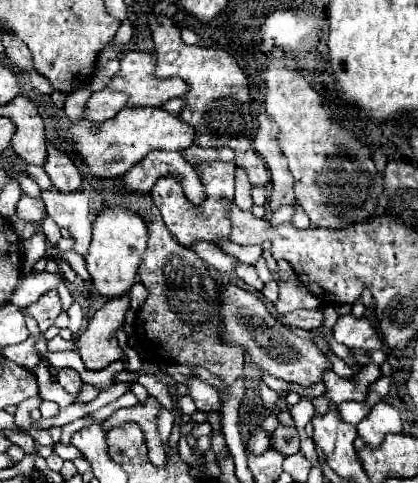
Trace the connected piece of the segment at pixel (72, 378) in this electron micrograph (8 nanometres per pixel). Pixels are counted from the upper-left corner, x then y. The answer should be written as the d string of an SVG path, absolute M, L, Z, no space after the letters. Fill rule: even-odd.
M71 367L59 369L57 379L59 379L59 385L61 385L67 393L71 393L73 397L79 395L79 391L81 391L81 387L83 387L83 381L81 381L81 377L79 377L79 373L77 373L75 369L71 369Z

